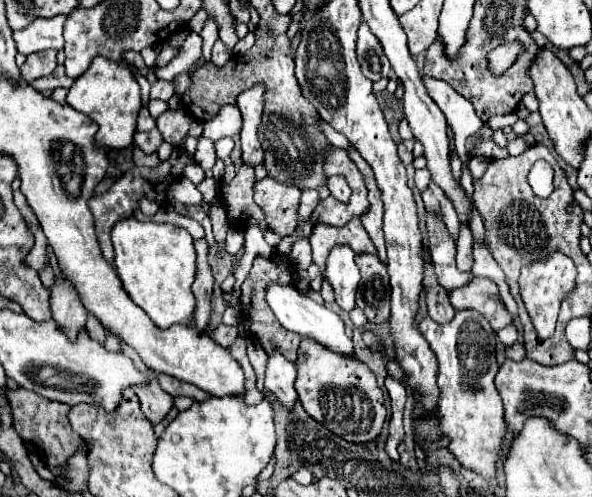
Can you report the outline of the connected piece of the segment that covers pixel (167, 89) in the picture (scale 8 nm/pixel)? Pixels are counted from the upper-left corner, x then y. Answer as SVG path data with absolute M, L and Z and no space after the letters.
M158 79L158 81L152 85L152 89L150 89L150 101L152 101L152 99L168 101L172 95L174 95L174 81Z

